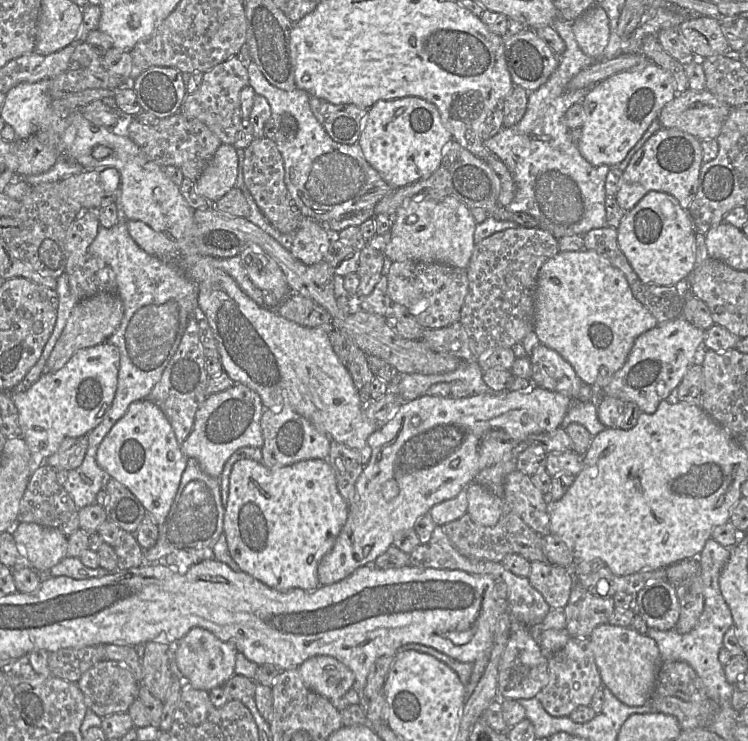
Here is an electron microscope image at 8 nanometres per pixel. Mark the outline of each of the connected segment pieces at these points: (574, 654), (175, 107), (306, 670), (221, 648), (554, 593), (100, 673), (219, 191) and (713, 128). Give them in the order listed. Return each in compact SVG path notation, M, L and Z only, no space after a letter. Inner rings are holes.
M570 637L566 645L548 659L549 681L536 696L544 709L554 717L565 717L579 706L589 706L602 685L589 638Z
M161 66L143 71L132 82L132 89L142 109L159 119L177 114L187 95L182 72Z
M328 655L307 659L298 671L308 689L328 700L343 697L355 681L353 672L346 665Z
M193 627L187 634L173 645L174 657L184 683L193 688L211 691L223 687L225 682L234 675L238 649L231 641L222 641L210 631Z
M532 561L530 568L530 584L541 593L551 608L564 609L574 584L570 571L560 565L539 561Z
M110 660L100 661L88 669L77 685L87 708L101 718L127 713L139 688L139 682L126 666Z
M222 143L211 162L195 181L196 193L212 205L235 187L238 175L236 148Z
M688 90L667 103L658 115L662 128L678 129L700 141L716 139L731 108L704 91Z

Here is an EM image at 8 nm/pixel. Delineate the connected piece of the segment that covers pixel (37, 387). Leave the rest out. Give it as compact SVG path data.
M109 342L81 349L60 370L44 373L27 391L11 391L18 410L22 438L30 450L31 477L68 438L88 435L112 405L118 386L119 349Z

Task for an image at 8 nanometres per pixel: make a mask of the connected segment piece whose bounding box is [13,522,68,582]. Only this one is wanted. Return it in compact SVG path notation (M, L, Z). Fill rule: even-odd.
M21 522L13 537L39 573L41 582L49 579L49 570L67 557L68 536L57 529Z

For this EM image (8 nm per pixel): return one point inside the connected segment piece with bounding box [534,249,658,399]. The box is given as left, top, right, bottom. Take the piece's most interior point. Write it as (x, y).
(584, 309)

